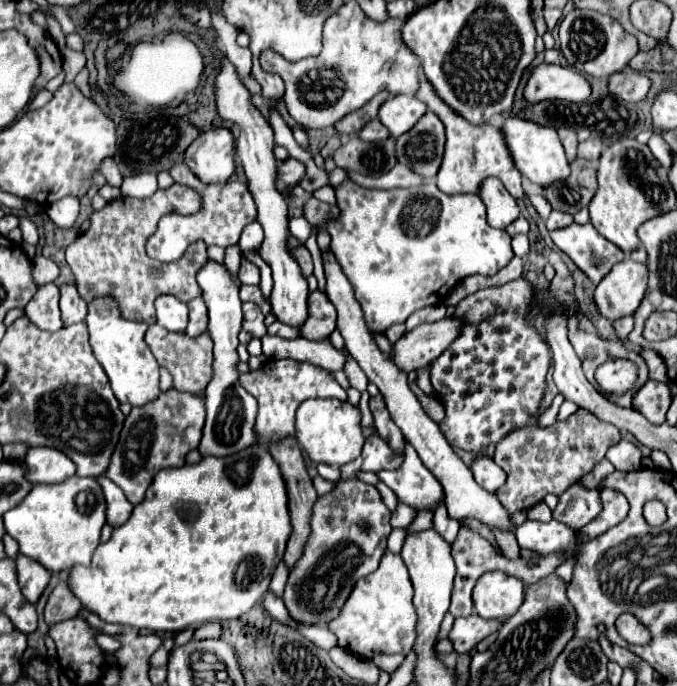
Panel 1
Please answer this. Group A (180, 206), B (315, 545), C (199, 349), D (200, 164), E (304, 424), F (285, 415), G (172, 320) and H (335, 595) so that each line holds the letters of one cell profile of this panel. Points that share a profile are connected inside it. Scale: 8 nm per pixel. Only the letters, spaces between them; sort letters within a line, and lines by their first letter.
A
B H
C
D
E
F
G

